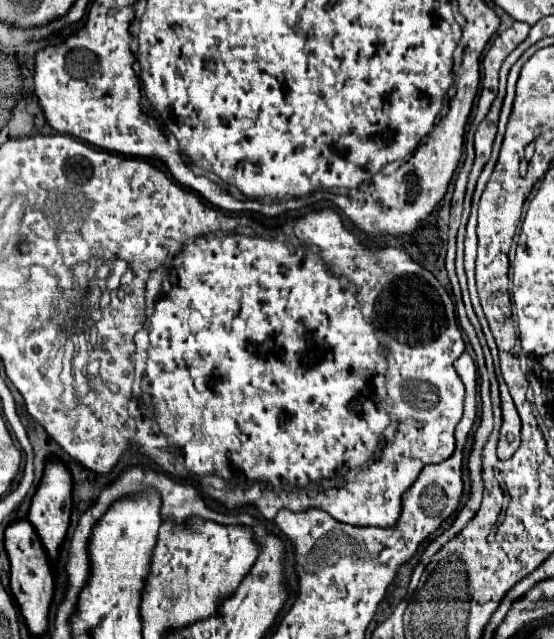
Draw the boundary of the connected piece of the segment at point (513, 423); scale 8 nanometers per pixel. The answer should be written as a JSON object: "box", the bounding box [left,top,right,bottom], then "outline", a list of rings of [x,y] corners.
{"box":[489,343,521,459],"outline":[[[495,343],[489,345],[491,353],[493,353],[493,361],[495,361],[495,371],[497,371],[497,379],[499,379],[499,393],[501,393],[501,411],[503,411],[503,425],[499,431],[499,443],[497,443],[497,455],[499,459],[507,459],[515,453],[515,449],[521,443],[521,421],[517,415],[517,409],[513,405],[513,399],[507,391],[507,385],[499,373],[499,359],[497,359],[497,347]]]}

